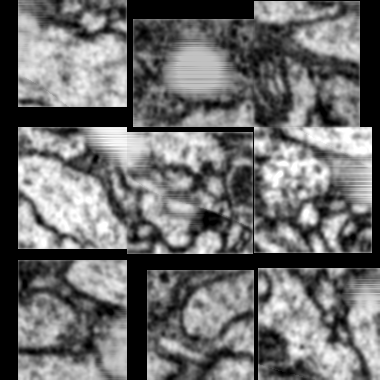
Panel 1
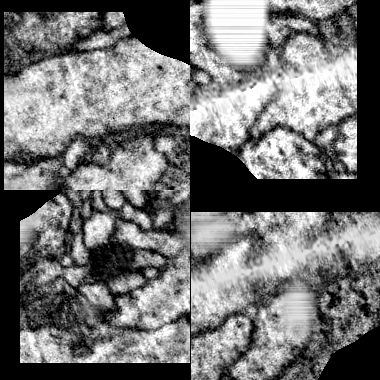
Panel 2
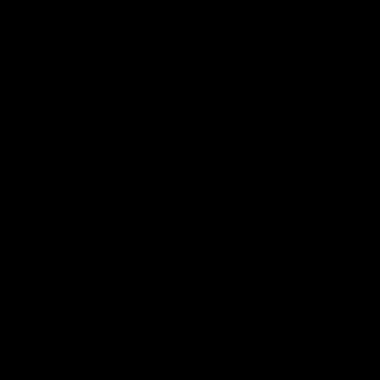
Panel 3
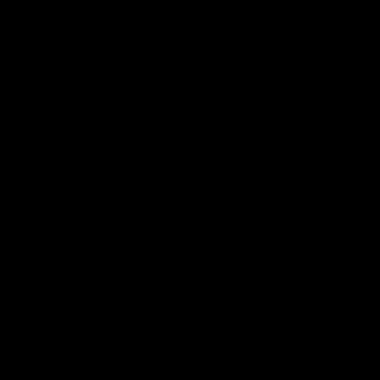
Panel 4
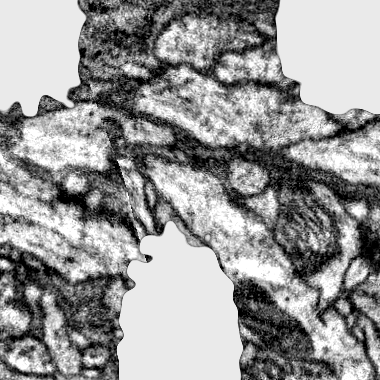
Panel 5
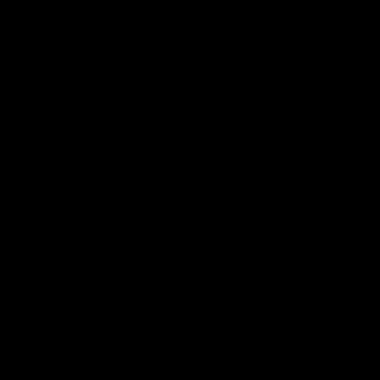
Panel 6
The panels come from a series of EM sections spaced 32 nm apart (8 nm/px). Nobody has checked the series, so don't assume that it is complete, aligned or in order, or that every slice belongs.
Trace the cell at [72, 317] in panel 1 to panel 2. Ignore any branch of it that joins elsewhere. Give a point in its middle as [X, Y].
[197, 363]

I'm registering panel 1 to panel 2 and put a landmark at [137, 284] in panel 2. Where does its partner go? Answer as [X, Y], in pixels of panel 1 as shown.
[171, 169]

